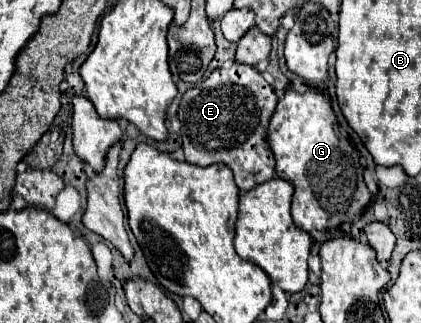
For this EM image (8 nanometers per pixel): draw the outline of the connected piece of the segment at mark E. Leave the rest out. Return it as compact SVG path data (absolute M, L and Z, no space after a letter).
M249 64L215 68L199 86L187 90L179 106L185 160L195 166L227 164L241 192L275 176L275 158L267 142L267 126L277 106L277 94L263 74Z

